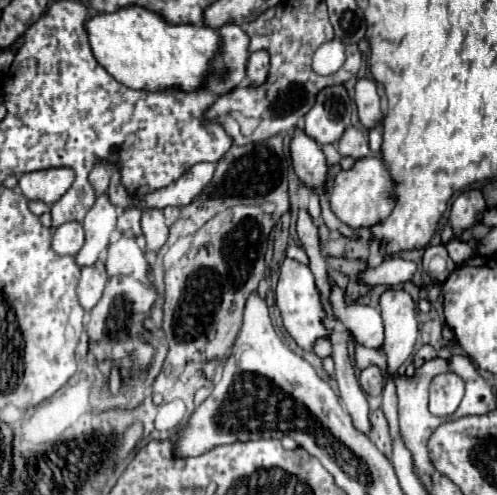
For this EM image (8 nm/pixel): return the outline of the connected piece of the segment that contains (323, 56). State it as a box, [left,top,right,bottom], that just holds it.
[313,38,345,74]

